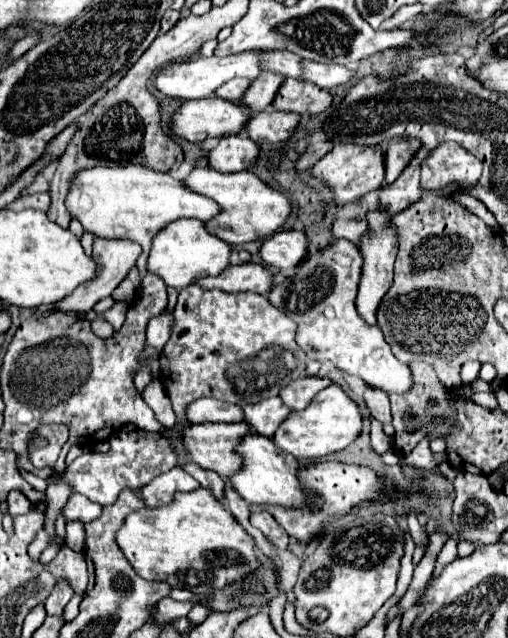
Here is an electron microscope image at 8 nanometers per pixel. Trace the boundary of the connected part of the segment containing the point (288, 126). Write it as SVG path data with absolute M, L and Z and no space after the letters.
M271 112L271 114L255 114L253 122L249 122L247 132L257 144L279 144L291 140L295 128L299 126L299 114Z

